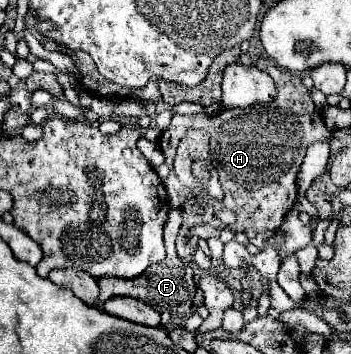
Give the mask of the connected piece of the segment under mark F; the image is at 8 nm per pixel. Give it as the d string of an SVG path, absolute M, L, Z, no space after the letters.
M170 208L168 219L164 226L164 245L166 245L166 259L164 261L150 265L142 275L138 275L134 279L100 277L98 279L98 285L100 285L100 303L108 301L110 297L126 295L126 297L134 297L134 299L140 299L140 301L148 303L158 313L168 311L172 315L188 317L192 313L192 301L194 301L194 295L196 295L196 283L194 283L194 267L192 267L192 263L182 261L178 257L178 253L176 253L175 241L182 222L183 219L179 210Z

